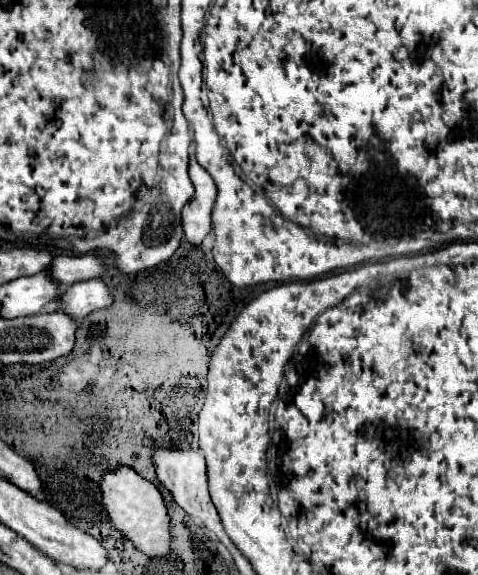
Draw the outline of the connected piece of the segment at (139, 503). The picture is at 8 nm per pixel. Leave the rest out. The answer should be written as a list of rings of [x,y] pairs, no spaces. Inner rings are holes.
[[[119,466],[113,472],[101,476],[101,502],[107,506],[109,524],[119,530],[125,538],[129,538],[141,552],[147,556],[165,556],[171,544],[169,532],[169,514],[161,500],[161,492],[155,484],[141,478],[133,468]]]

